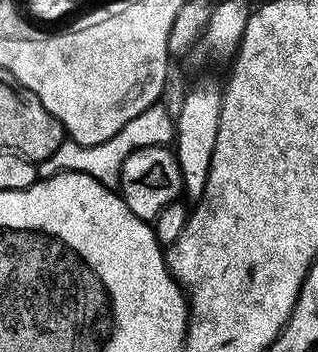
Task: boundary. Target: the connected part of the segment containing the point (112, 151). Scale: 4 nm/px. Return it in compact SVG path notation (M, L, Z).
M155 103L143 114L137 115L123 126L118 134L113 135L107 142L99 143L95 147L85 147L74 140L66 139L60 144L55 154L45 160L38 161L37 175L40 179L49 179L61 172L85 172L95 177L106 188L116 189L121 183L123 162L139 148L155 145L170 145L175 138L175 120L171 112L162 103Z

